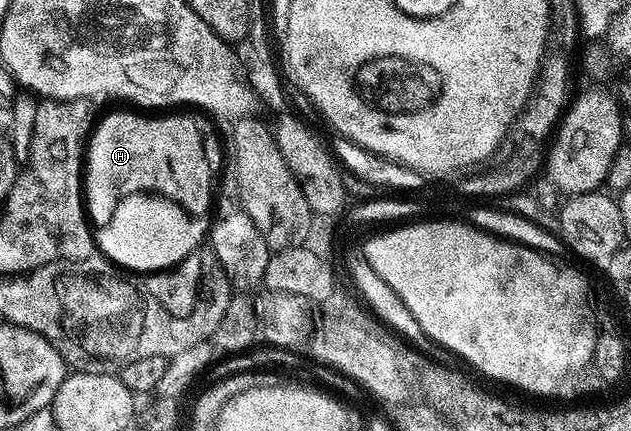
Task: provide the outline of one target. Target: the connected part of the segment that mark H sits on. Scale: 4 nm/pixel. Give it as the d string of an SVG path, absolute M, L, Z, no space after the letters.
M115 111L112 115L104 117L100 123L94 124L93 130L89 135L89 146L85 151L85 214L96 228L103 227L109 221L109 217L113 217L113 209L117 209L117 205L127 195L138 195L140 193L154 193L156 195L164 195L167 199L171 199L178 207L184 207L185 210L196 217L206 216L207 210L211 207L211 171L213 164L205 157L205 149L203 148L204 132L199 131L199 127L187 115L171 115L175 113L159 113L156 119L150 119L150 114L139 113L143 115L134 115L131 111Z

